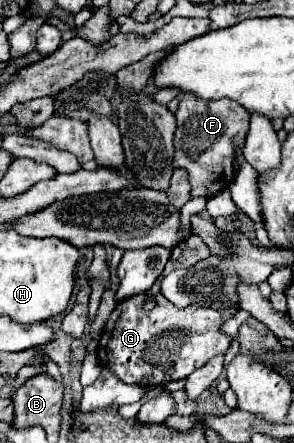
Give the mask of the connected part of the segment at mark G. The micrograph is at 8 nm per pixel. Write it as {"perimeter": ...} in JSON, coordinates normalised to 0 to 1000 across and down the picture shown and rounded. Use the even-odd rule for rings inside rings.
{"perimeter":[[[541,634],[507,652],[507,666],[527,666],[534,679],[527,698],[507,707],[486,702],[500,670],[486,661],[405,679],[350,743],[350,761],[330,783],[330,801],[350,828],[384,837],[418,865],[534,874],[568,860],[629,856],[663,833],[690,828],[704,815],[759,801],[779,788],[793,761],[752,752],[752,734],[786,720],[806,698],[731,702],[677,688],[602,698],[541,661]]]}

